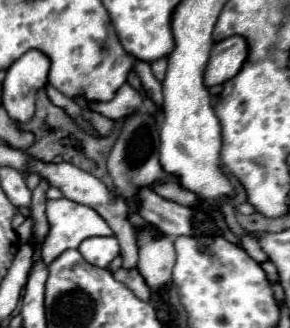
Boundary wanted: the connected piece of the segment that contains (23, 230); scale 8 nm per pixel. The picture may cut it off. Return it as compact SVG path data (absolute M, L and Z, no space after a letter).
M27 218L27 220L17 228L17 234L19 234L19 240L21 240L21 242L33 242L33 220Z

